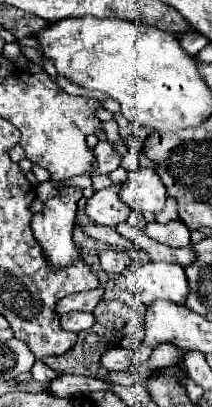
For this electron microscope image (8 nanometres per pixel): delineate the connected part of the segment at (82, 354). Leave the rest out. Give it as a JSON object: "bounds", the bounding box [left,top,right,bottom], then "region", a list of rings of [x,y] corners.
{"bounds":[42,301,124,379],"region":[[[102,301],[98,305],[98,309],[94,309],[94,317],[96,323],[92,329],[80,331],[78,333],[78,341],[74,343],[74,347],[70,349],[70,353],[66,351],[60,357],[44,357],[42,363],[46,363],[50,369],[58,371],[58,373],[72,373],[72,375],[82,375],[82,377],[96,377],[96,379],[106,379],[108,371],[100,369],[98,365],[98,357],[110,349],[116,347],[120,343],[120,339],[124,337],[122,329],[124,329],[124,315],[122,315],[122,303],[120,301]]]}

